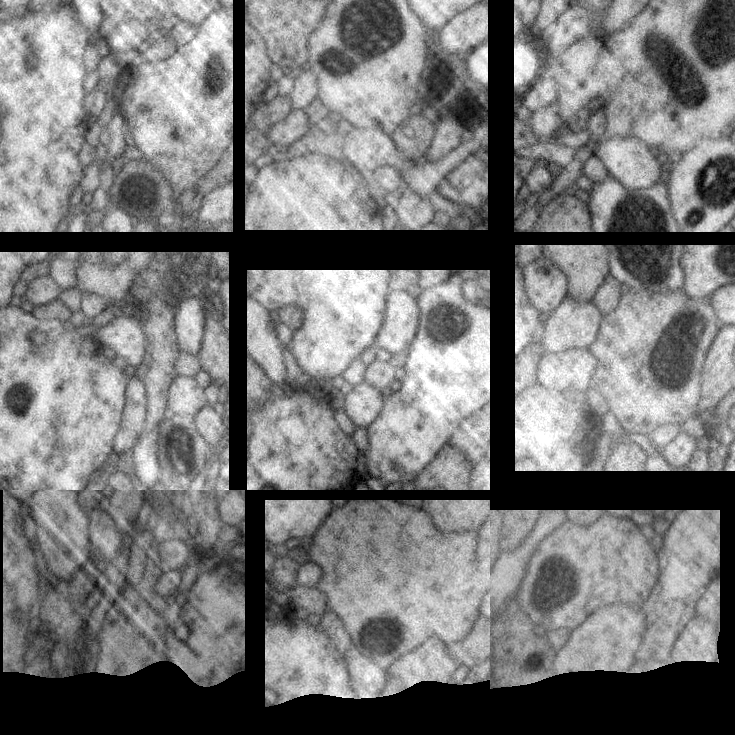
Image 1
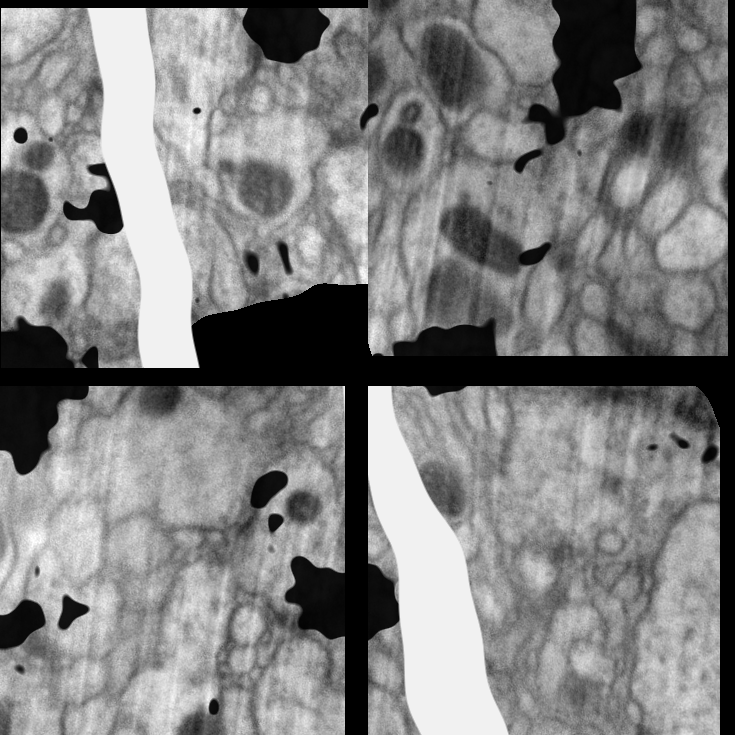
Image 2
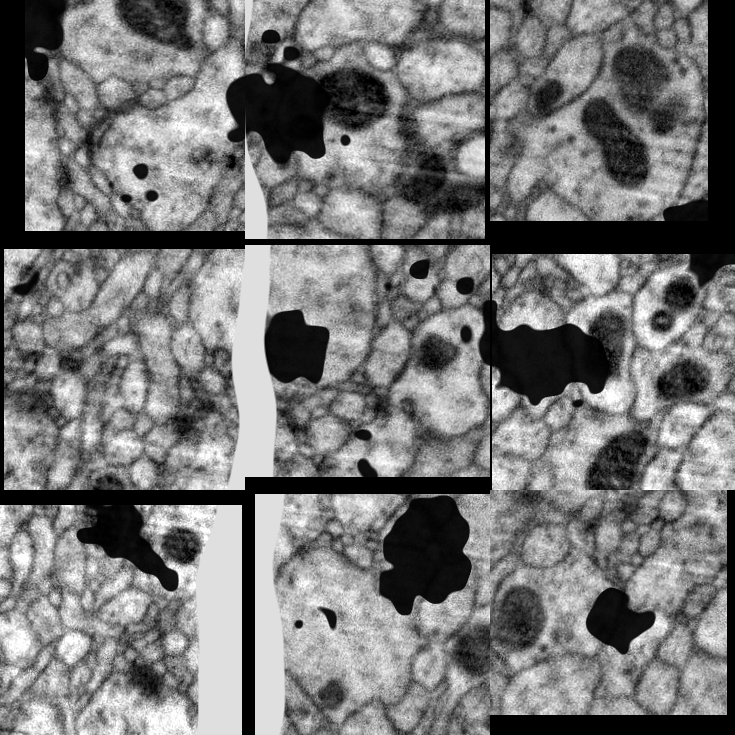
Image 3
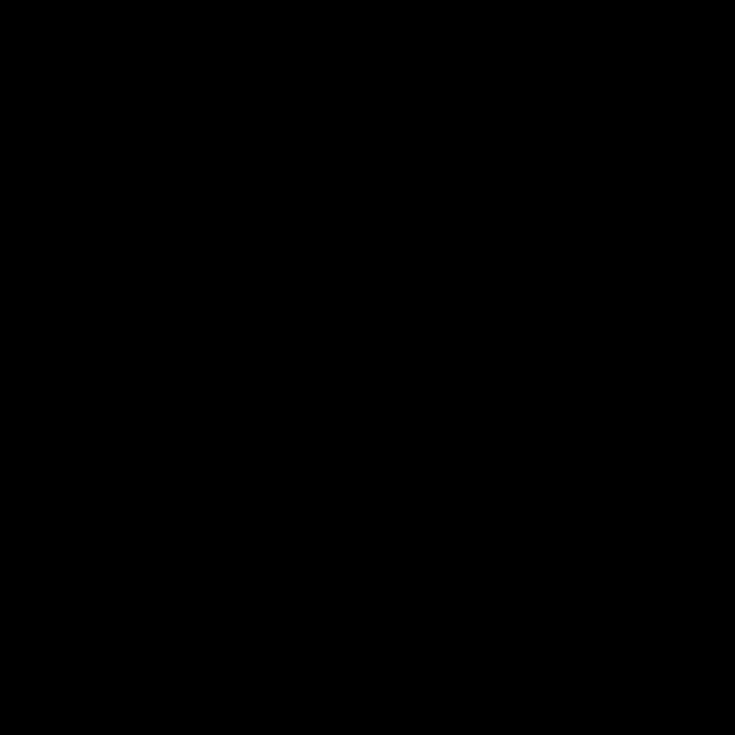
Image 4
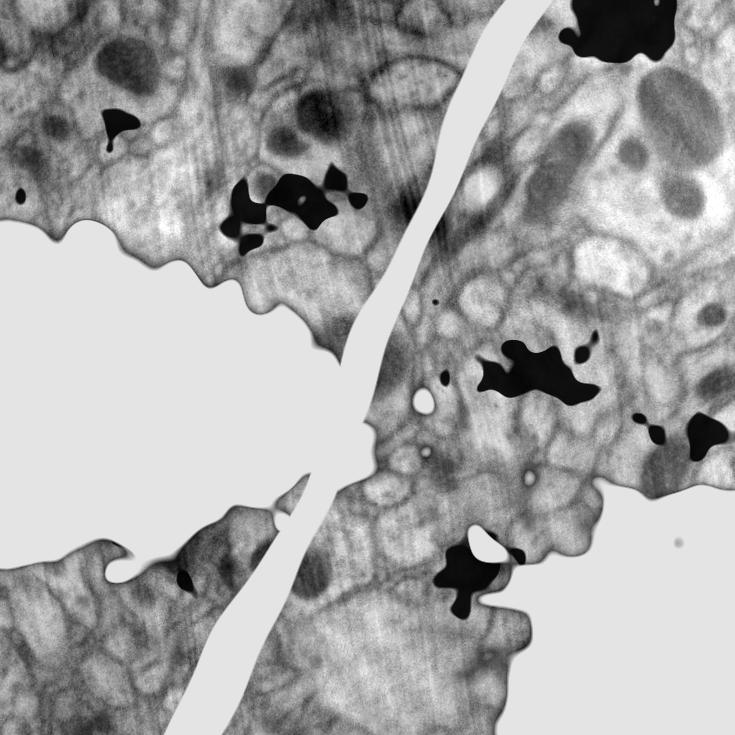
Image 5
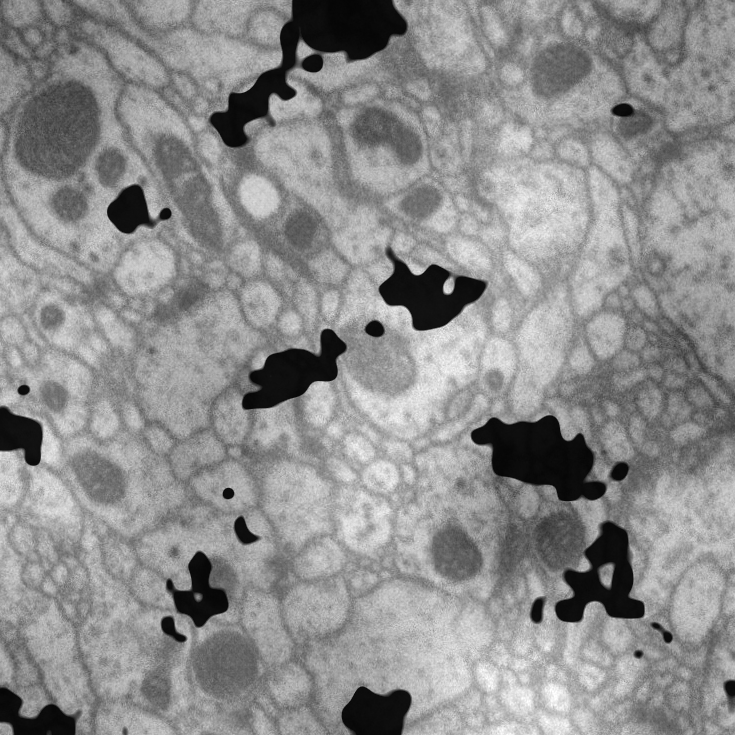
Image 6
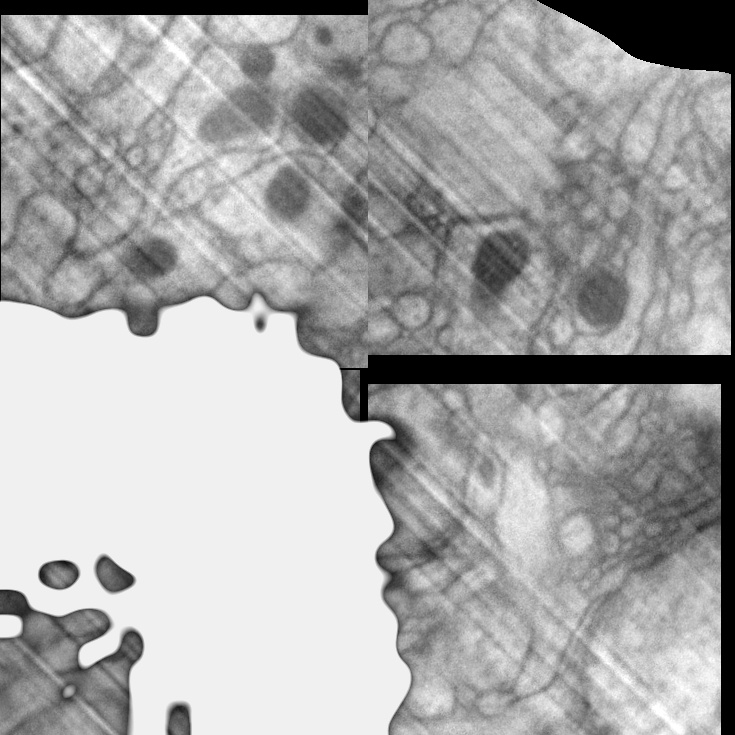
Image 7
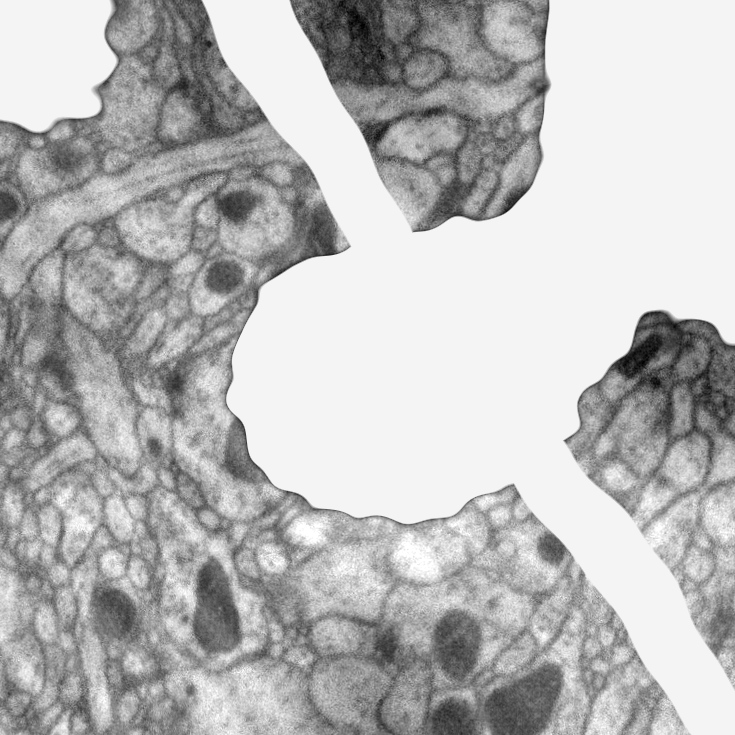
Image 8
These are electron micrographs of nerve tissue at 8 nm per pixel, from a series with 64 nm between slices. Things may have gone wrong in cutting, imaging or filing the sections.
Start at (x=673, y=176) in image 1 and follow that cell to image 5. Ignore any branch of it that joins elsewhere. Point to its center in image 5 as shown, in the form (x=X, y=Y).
(x=703, y=316)

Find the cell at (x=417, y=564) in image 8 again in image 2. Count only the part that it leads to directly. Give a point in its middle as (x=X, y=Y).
(x=83, y=678)

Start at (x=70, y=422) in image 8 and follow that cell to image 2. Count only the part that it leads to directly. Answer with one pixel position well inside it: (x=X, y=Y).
(x=588, y=662)

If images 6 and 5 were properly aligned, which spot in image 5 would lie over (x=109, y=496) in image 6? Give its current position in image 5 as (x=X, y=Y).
(x=655, y=489)

